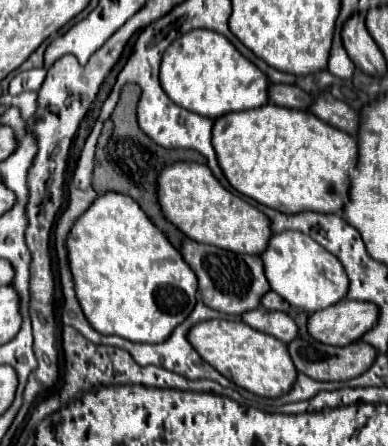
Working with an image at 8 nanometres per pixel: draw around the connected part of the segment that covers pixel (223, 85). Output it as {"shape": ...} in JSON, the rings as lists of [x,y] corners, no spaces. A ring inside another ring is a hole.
{"shape":[[[206,28],[190,30],[166,48],[160,62],[160,86],[174,104],[212,120],[228,112],[252,110],[268,104],[266,74],[244,58],[228,38]]]}

